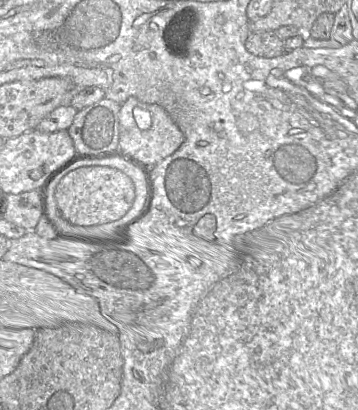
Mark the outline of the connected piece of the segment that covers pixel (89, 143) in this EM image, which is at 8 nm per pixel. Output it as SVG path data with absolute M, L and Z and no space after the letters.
M103 98L77 112L67 129L76 153L120 150L120 111L124 102Z

